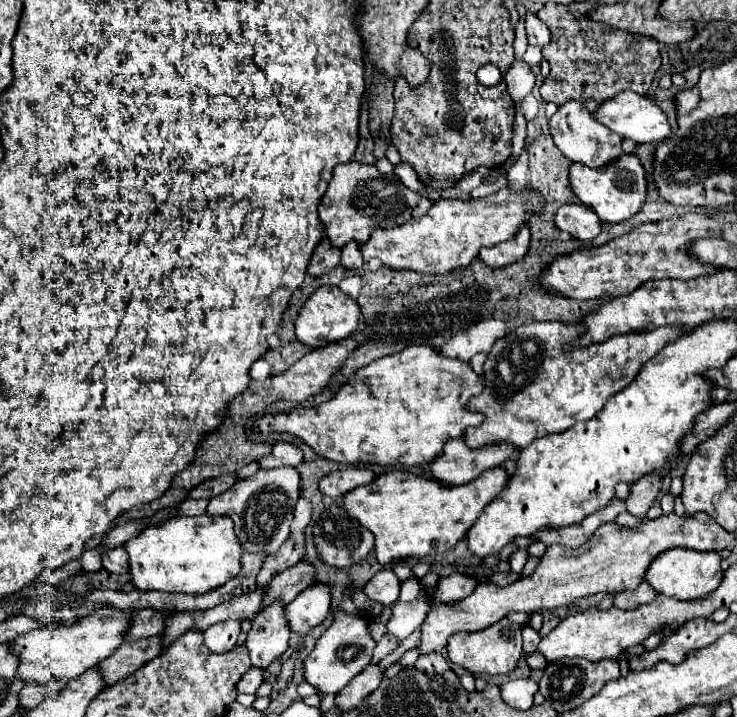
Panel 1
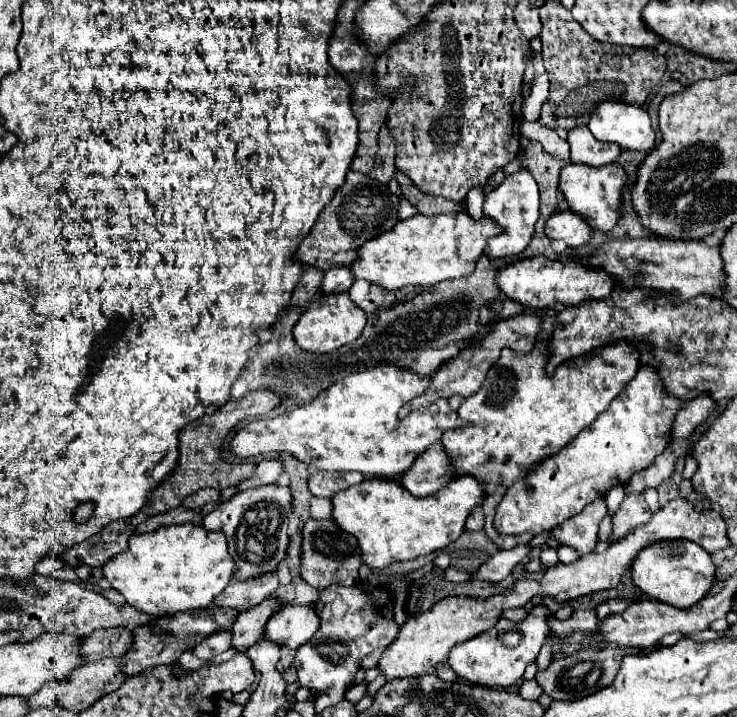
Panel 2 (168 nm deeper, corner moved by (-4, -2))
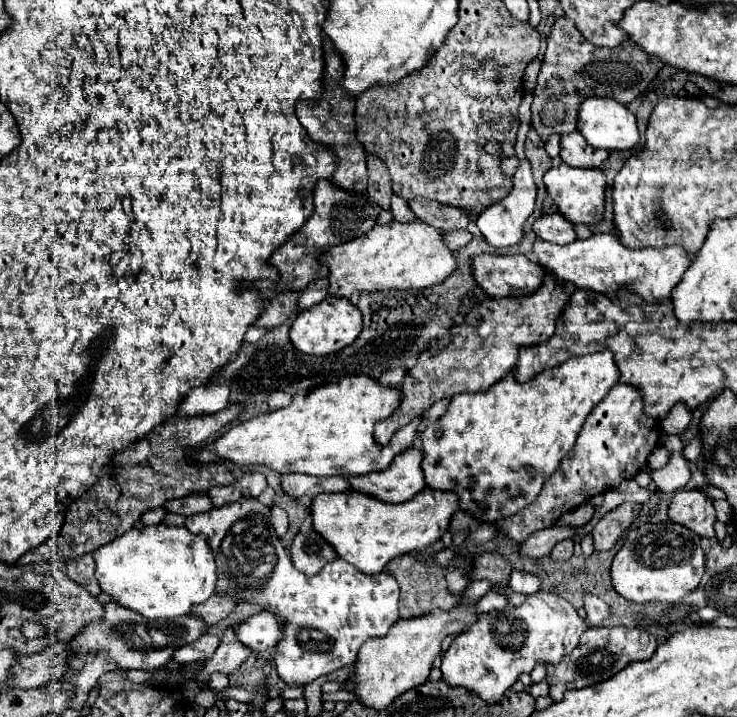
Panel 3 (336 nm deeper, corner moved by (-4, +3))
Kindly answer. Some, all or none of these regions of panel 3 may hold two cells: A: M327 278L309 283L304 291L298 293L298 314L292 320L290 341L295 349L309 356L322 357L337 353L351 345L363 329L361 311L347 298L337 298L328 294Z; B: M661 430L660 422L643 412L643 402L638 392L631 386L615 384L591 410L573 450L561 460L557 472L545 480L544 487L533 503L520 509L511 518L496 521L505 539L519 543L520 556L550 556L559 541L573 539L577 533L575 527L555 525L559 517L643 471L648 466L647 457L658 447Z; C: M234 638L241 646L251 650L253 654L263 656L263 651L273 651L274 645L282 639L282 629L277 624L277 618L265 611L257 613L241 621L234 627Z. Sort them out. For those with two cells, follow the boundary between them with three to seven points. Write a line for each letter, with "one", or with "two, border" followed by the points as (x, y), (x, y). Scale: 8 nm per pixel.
A: two, border (328, 294), (319, 302), (299, 311)
B: two, border (555, 525), (537, 530), (519, 544)
C: one

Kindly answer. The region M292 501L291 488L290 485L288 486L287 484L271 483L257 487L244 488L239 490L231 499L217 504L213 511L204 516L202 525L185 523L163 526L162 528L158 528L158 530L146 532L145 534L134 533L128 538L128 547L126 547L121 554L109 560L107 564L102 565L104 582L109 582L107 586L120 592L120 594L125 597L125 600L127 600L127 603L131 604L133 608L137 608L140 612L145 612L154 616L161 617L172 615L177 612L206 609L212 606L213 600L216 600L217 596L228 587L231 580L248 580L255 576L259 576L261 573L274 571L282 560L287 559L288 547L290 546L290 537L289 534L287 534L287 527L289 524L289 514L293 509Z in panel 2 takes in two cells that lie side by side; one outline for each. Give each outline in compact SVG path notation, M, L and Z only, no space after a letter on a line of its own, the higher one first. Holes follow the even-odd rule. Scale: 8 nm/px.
M265 484L239 490L231 499L217 504L213 511L204 516L202 525L205 529L223 532L225 537L227 537L229 555L233 557L236 564L234 579L248 580L259 576L261 573L274 571L282 560L287 559L288 547L290 546L287 527L289 514L293 509L292 501L290 485Z
M200 524L163 526L153 532L132 534L128 547L102 565L104 582L140 612L168 616L212 606L234 579L236 564L229 555L227 537Z

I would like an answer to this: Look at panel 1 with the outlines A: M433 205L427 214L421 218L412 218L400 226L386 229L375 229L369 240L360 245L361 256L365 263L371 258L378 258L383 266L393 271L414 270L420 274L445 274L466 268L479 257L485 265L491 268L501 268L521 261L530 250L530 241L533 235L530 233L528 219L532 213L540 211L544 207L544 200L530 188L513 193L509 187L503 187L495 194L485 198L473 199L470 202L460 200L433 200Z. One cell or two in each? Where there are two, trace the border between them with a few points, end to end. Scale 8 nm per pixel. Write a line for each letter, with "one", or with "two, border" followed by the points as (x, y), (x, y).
A: two, border (527, 221), (506, 240), (484, 246), (478, 256)

